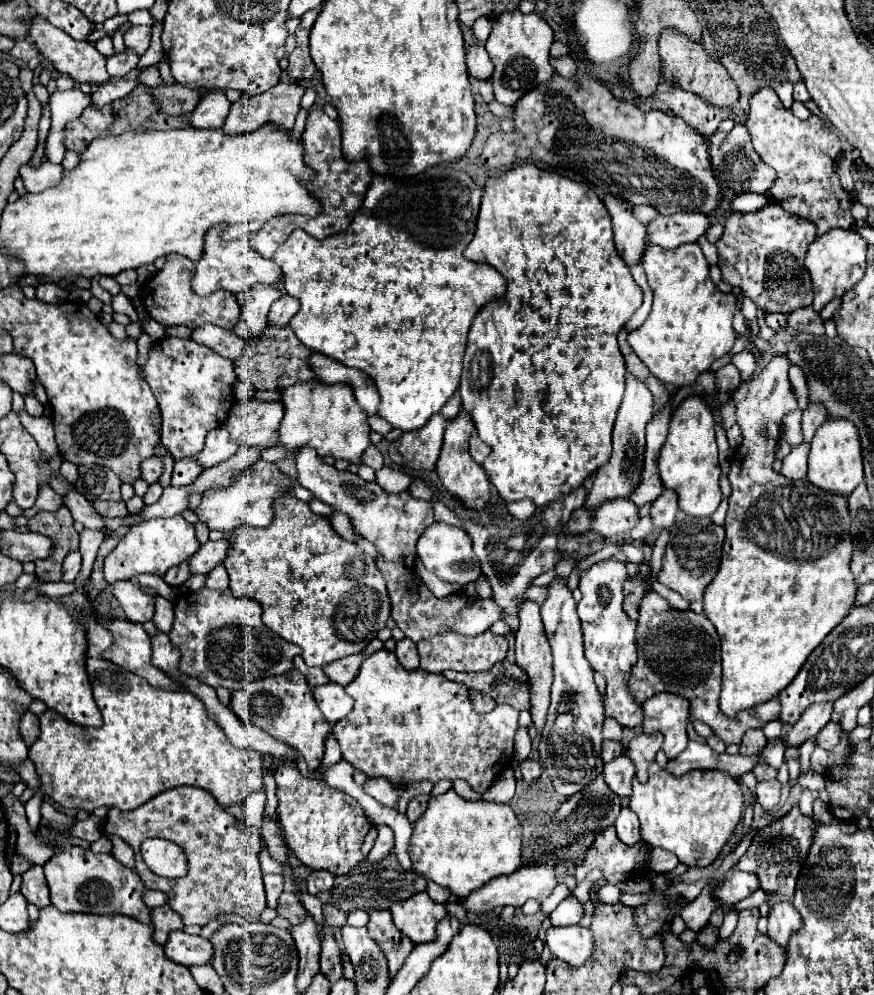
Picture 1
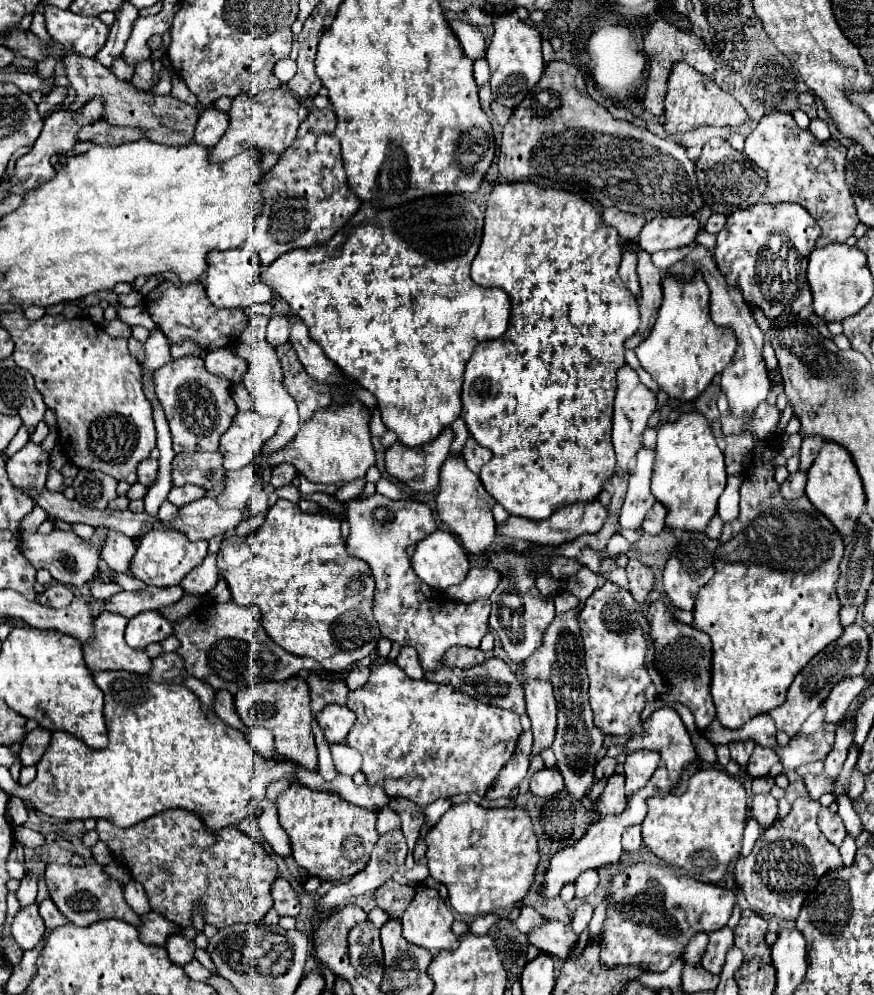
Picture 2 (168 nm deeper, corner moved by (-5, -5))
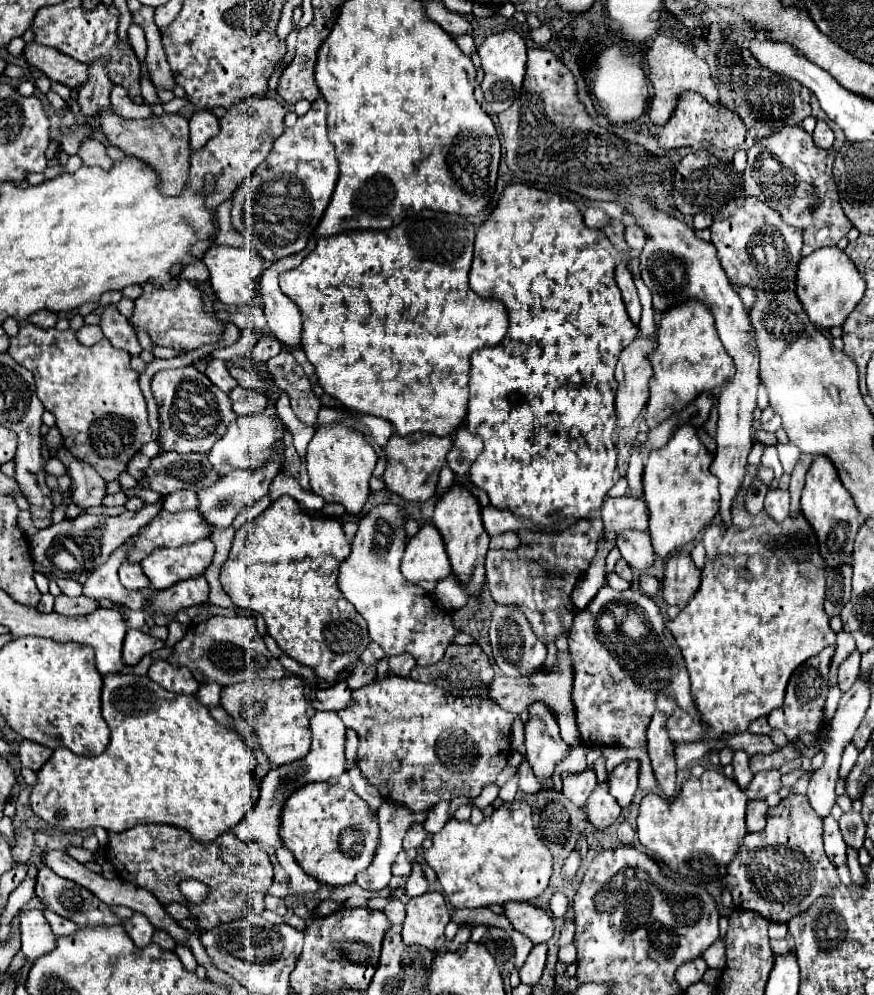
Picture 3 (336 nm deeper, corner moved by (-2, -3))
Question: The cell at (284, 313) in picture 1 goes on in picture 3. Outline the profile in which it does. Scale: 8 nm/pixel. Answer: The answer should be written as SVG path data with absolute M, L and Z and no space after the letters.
M262 336L258 340L258 344L254 346L254 350L250 352L250 356L256 362L268 362L272 356L276 356L282 350L282 344L274 338L274 336Z

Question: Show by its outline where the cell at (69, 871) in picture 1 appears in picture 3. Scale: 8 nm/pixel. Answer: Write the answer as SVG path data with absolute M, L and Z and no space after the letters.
M42 866L36 878L36 896L44 902L44 906L68 920L72 920L78 928L92 928L92 926L112 926L112 924L122 924L122 920L112 912L108 904L104 904L100 898L96 898L90 890L78 886L72 880L66 880L58 876L54 870L48 866Z

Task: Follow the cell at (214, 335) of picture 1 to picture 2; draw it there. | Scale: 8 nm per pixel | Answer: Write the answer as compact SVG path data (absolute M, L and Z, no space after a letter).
M221 348L221 350L211 350L205 358L205 368L211 374L223 376L229 382L237 384L245 378L247 372L247 364L245 360L241 360L237 354L233 354L229 348Z

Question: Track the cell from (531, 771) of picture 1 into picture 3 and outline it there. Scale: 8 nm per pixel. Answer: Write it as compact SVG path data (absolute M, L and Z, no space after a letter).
M522 762L520 764L520 790L524 792L524 794L536 794L536 792L540 792L542 790L542 778L538 778L532 770L530 770L530 766L528 766L528 762Z

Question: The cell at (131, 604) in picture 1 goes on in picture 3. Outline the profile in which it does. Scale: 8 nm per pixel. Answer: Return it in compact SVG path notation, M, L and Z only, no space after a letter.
M130 628L126 634L126 640L124 640L122 658L126 660L128 666L136 666L144 654L154 652L158 648L164 648L162 640L156 640L154 636L142 632L140 628Z

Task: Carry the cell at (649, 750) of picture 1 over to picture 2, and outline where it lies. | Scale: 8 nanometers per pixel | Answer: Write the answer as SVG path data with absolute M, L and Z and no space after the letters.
M637 750L629 754L625 760L625 772L623 772L625 794L631 796L637 790L641 790L657 770L657 764L659 764L659 756L653 750Z

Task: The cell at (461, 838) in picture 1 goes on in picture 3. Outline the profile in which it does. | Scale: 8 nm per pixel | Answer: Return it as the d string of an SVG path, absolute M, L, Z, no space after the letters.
M504 802L492 816L484 818L482 824L474 826L472 822L460 822L452 818L440 832L432 836L432 848L424 850L426 862L434 868L438 882L444 888L450 904L458 908L482 908L494 904L506 904L510 900L532 900L540 896L552 874L552 854L542 844L532 824L532 808L526 802Z

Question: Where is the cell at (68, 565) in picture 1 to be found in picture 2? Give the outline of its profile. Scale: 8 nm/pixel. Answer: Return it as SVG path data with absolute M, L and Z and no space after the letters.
M47 586L43 594L39 594L39 604L49 608L65 608L73 600L73 590L69 586Z

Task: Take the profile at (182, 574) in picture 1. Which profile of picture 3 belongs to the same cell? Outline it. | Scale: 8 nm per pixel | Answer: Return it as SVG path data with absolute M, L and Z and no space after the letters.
M60 594L54 604L54 612L64 614L64 616L86 616L86 614L92 614L96 608L100 608L100 602L86 596L70 598L70 596Z

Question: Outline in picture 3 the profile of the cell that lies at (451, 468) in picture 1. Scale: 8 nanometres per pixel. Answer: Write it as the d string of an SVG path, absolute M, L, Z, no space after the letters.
M462 484L450 486L450 490L446 494L440 494L440 498L436 500L432 522L444 536L452 572L458 576L458 580L468 588L472 596L478 596L482 584L486 582L484 558L488 552L488 542L490 542L490 536L486 534L486 528L482 526L482 506L478 498Z

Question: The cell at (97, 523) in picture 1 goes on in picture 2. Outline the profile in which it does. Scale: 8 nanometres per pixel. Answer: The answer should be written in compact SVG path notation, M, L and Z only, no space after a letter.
M109 530L107 532L107 542L103 548L101 558L107 562L107 566L115 572L123 572L123 574L131 574L131 560L135 556L135 546L133 540L129 540L125 534Z

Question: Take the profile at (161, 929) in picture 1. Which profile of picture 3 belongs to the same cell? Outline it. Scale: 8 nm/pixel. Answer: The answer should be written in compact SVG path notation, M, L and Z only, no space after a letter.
M136 912L132 918L124 920L122 926L124 926L124 930L128 932L128 936L134 940L134 944L136 944L138 948L148 946L148 944L152 942L154 932L156 932L156 928L154 928L154 926L148 922L148 918L146 918L144 914L140 914L140 912Z

